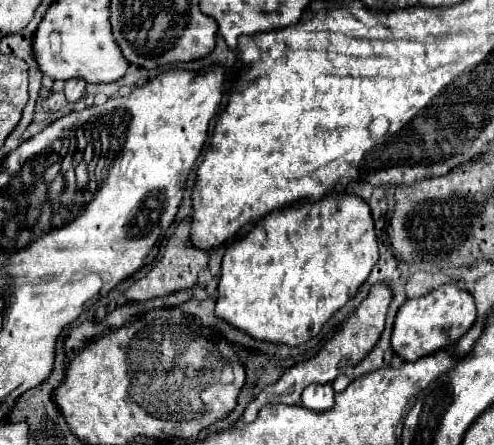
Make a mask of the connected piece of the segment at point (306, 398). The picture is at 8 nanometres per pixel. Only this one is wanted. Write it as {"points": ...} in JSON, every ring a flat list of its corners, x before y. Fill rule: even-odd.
{"points":[[311,384,303,390,303,396,301,396,301,402,305,408,313,410,313,412,325,412,325,410,331,410,333,404,335,404,335,392,331,388,331,384]]}

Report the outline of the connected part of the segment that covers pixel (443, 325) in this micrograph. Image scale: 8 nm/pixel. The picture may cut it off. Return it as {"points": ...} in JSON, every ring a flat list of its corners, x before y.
{"points":[[443,284,423,298,407,300,395,318,391,346,395,354,399,354,407,362,415,362,423,356,435,354,459,342,459,338,475,324,477,308,475,300,467,290,457,288,455,284]]}

